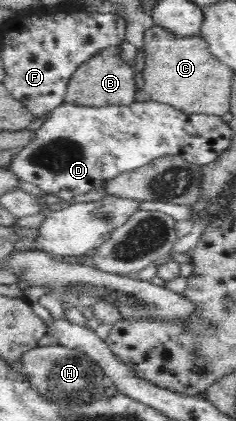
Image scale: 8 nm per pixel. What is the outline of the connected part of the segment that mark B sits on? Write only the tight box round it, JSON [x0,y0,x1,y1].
[65,45,136,107]

